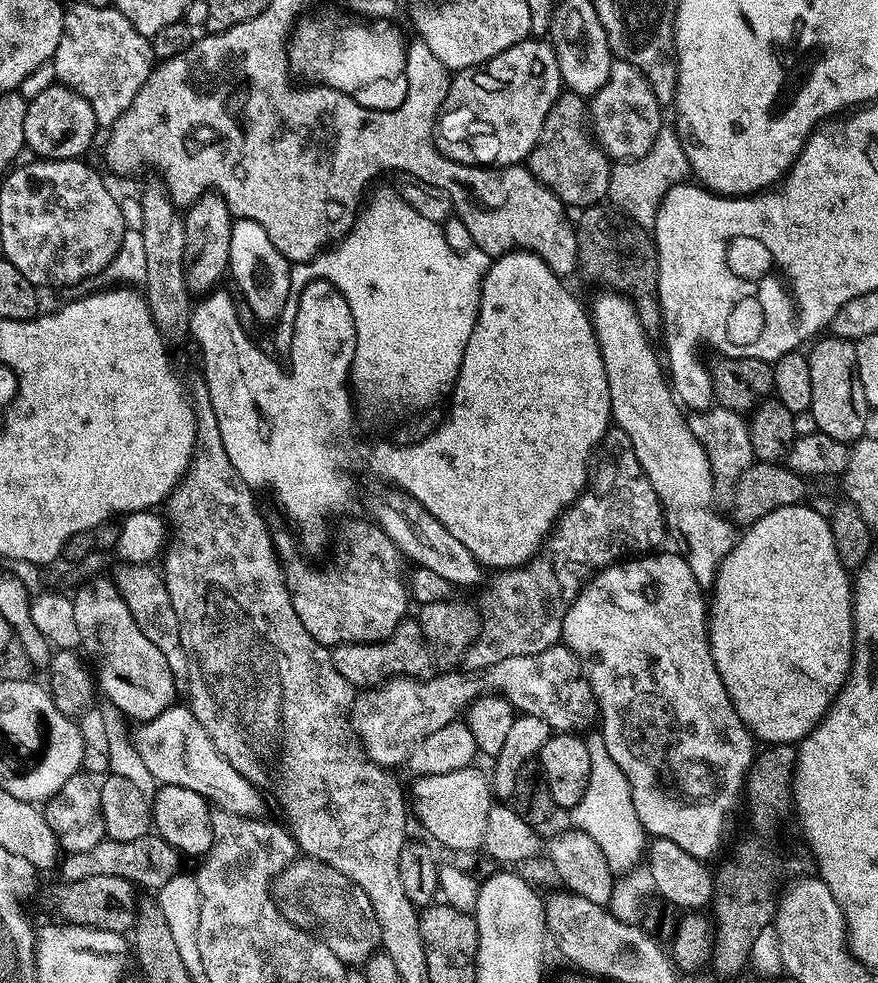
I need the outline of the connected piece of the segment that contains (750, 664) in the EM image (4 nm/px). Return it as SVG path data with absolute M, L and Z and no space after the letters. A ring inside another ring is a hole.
M807 503L773 510L764 518L758 518L753 524L747 525L739 533L730 554L726 554L726 558L720 564L716 583L710 594L708 641L714 658L714 666L718 666L718 674L722 674L722 686L726 686L726 694L730 694L730 702L734 702L734 710L738 710L738 718L742 718L742 722L757 741L769 745L796 744L803 740L820 725L821 718L828 712L829 704L833 704L836 701L836 695L844 689L848 682L848 673L852 671L852 647L856 633L856 627L852 621L853 587L849 569L845 568L844 563L838 558L838 550L834 550L834 538L830 534L828 517L818 514L816 509Z

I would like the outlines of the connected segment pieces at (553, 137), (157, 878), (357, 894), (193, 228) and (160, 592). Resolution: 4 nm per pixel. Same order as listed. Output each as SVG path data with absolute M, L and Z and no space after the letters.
M561 91L554 106L550 106L550 114L546 114L546 122L542 122L542 134L538 134L534 150L528 155L528 171L569 209L583 210L608 200L612 166L613 161L596 143L590 127L589 101L573 92Z
M155 834L134 838L134 842L118 842L105 838L90 850L67 853L59 861L58 873L60 872L61 878L66 880L64 882L75 882L91 876L110 874L114 878L126 878L131 884L141 889L158 890L177 871L176 860L178 861L176 849Z
M297 858L291 864L285 867L281 873L279 880L274 888L274 895L277 904L280 905L284 916L288 920L294 921L298 925L311 925L313 920L315 931L318 933L321 940L324 940L330 950L334 950L334 954L338 954L338 958L343 960L345 965L360 966L364 961L377 951L378 948L378 933L380 927L374 918L374 910L372 903L361 888L355 884L350 884L348 879L342 874L338 874L333 868L327 868L324 864L317 863L316 860L307 858Z
M209 190L187 205L183 213L186 230L186 250L184 251L184 277L189 293L204 294L215 289L220 279L225 279L230 258L230 234L234 219L228 204L214 190Z
M121 563L115 569L116 589L122 594L129 614L138 622L138 630L162 650L162 658L166 658L166 666L170 666L170 674L174 678L177 689L184 690L188 686L188 659L186 650L180 645L178 630L178 614L174 614L174 602L170 602L170 594L164 585L164 577L155 567L138 564Z

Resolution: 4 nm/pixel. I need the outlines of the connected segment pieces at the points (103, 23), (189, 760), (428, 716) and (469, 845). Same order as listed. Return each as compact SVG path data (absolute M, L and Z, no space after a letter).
M80 2L67 5L62 38L58 38L58 50L50 63L56 71L57 81L82 94L94 109L97 125L108 130L126 114L130 102L134 102L134 94L142 90L142 82L152 73L152 41L138 34L115 6L103 8Z
M173 706L167 708L158 718L145 720L134 736L134 747L142 758L142 765L150 770L157 785L186 786L186 790L194 790L202 794L209 805L221 812L233 812L239 816L251 816L257 810L256 796L258 790L218 754L214 742L210 742L210 734L202 730L198 718L194 718L191 708Z
M563 642L542 650L542 654L502 658L502 662L494 662L494 666L489 668L449 670L436 675L438 676L429 675L427 678L411 680L394 678L375 690L357 695L356 703L352 705L352 725L356 727L360 741L374 763L389 770L395 769L395 764L403 765L418 746L418 742L422 742L422 738L434 734L434 730L442 730L442 726L457 723L473 704L489 694L499 694L517 713L542 718L542 722L549 724L556 732L580 734L591 729L598 720L596 699L590 690L590 682L580 668L580 659Z
M468 765L450 774L419 776L408 792L413 817L418 818L427 834L440 845L456 852L479 851L482 847L488 812L494 805L494 793L486 772Z

